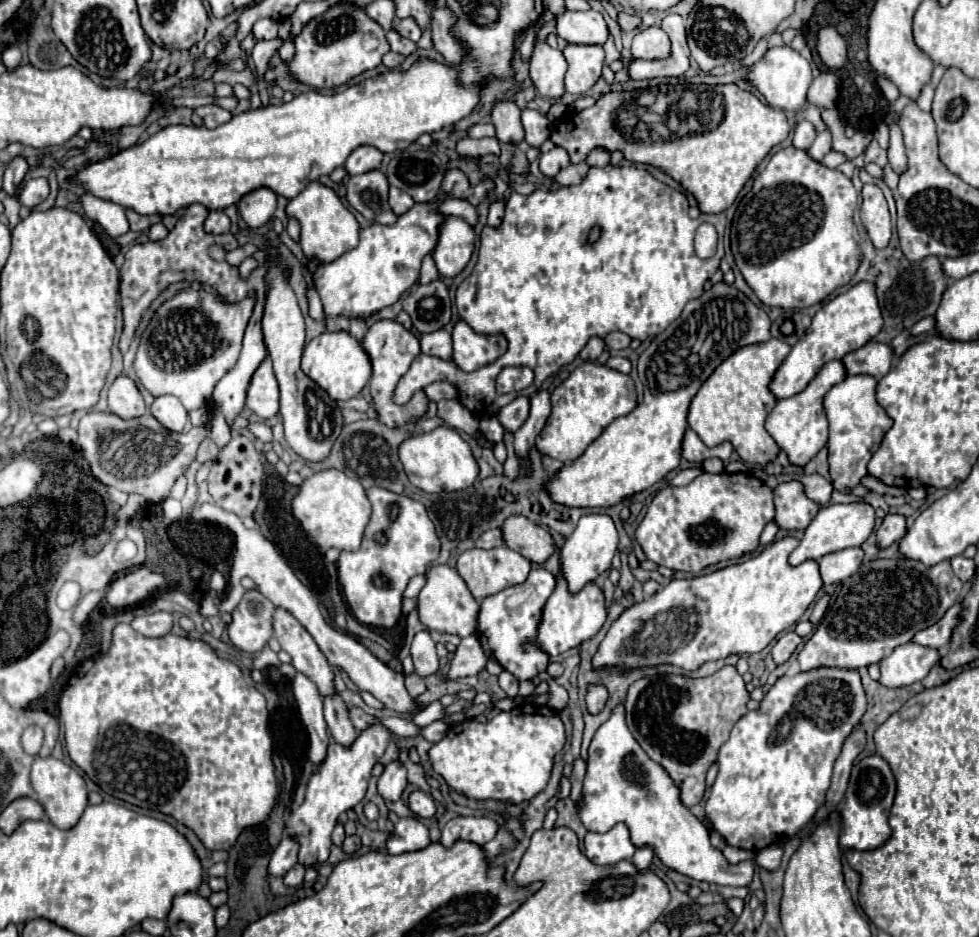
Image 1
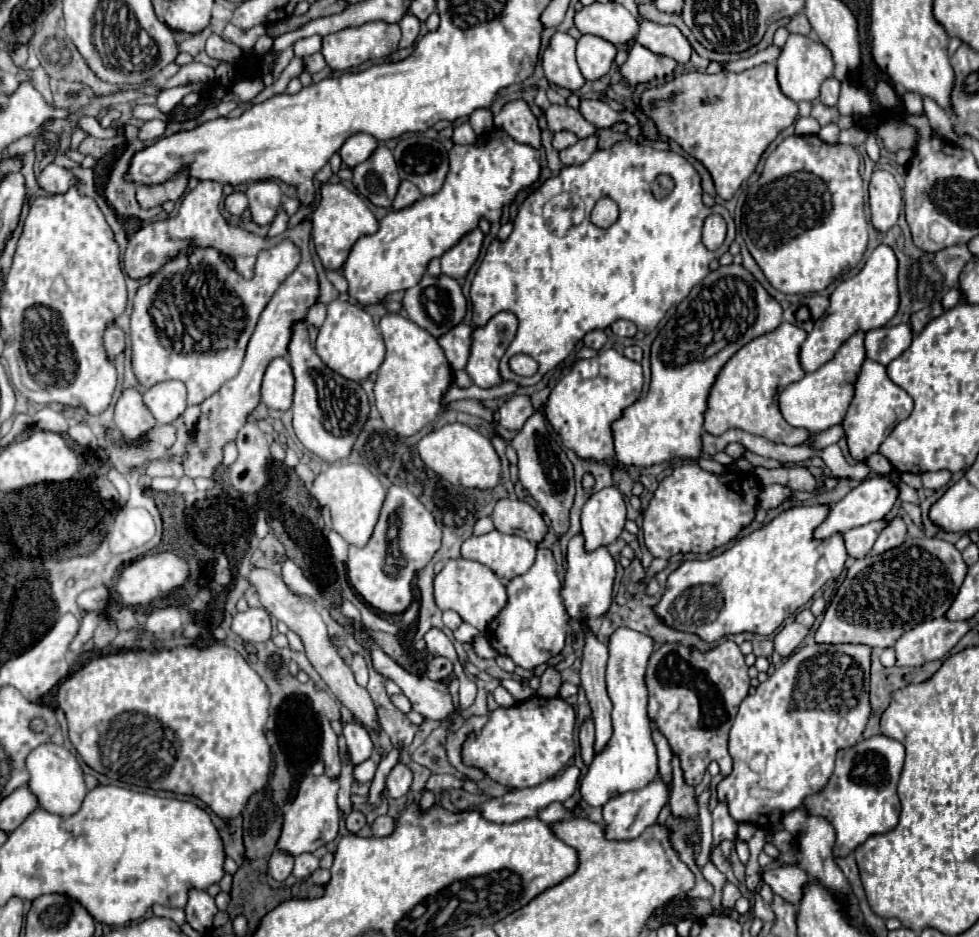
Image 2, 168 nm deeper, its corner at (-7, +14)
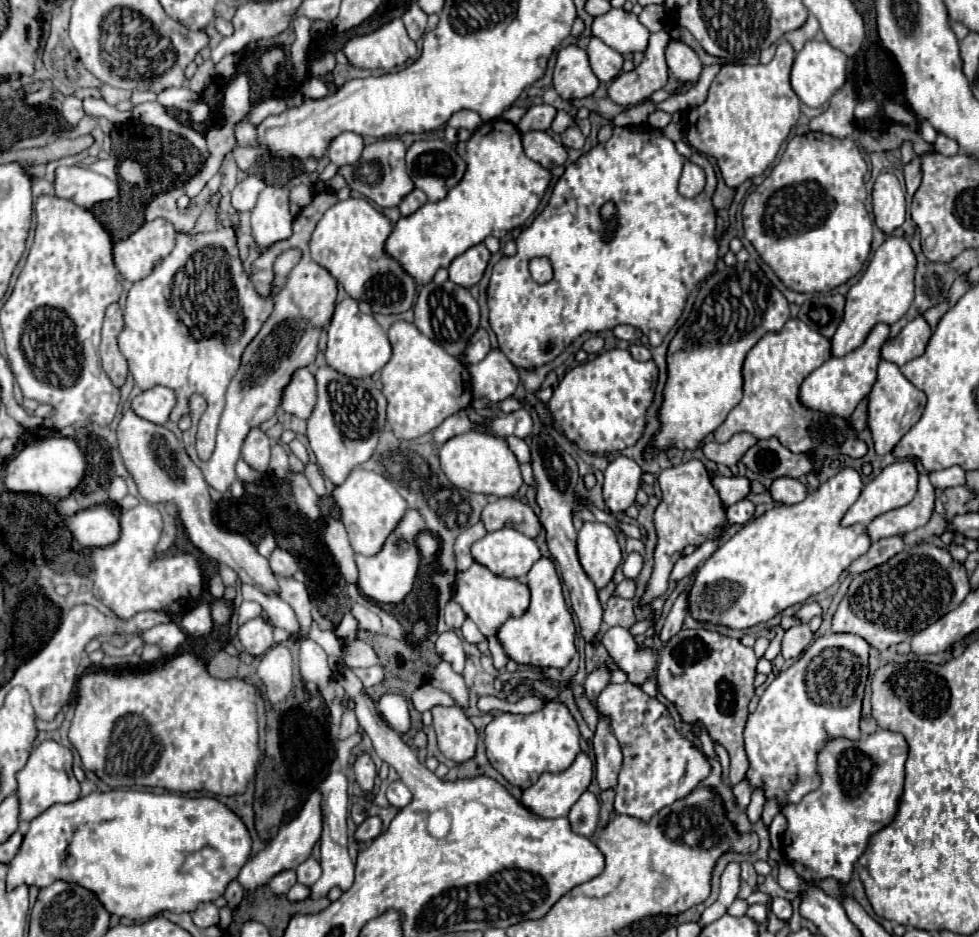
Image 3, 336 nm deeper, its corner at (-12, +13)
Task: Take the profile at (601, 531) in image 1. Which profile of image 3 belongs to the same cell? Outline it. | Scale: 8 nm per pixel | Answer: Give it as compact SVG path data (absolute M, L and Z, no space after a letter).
M621 454L611 460L611 464L605 470L605 482L603 482L603 500L609 512L613 514L625 512L635 502L635 492L641 484L639 478L641 478L641 468L637 466L637 462Z

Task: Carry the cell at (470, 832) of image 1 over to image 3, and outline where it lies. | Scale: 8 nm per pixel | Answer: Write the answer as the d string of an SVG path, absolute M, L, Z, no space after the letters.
M579 754L575 758L575 762L565 772L561 772L561 774L543 774L531 788L523 790L523 794L519 796L519 802L523 802L523 806L527 806L527 810L531 810L531 814L539 814L541 818L567 816L571 806L587 790L591 778L593 778L593 762L587 754Z

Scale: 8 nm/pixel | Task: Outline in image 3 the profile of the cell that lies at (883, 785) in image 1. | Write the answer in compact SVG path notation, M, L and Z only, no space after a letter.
M887 730L855 742L837 738L825 744L819 754L821 786L809 792L799 804L789 804L781 810L787 818L783 854L801 878L811 882L823 878L847 882L851 878L853 864L865 852L869 836L895 820L903 794L905 760L905 738Z

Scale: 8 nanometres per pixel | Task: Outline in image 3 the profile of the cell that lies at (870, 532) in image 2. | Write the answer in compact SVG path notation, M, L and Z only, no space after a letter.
M923 474L919 476L919 490L915 498L909 504L895 508L893 512L877 516L871 524L867 524L867 536L871 538L871 542L877 542L887 536L907 534L927 524L933 512L933 502L935 502L935 488L931 486L929 478Z

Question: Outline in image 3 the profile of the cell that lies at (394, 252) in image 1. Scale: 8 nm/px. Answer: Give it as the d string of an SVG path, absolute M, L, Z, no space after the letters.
M493 120L481 124L467 142L457 144L457 154L467 162L467 174L463 176L463 180L453 186L443 200L425 202L411 216L401 216L385 242L385 254L397 260L403 270L411 274L417 286L429 284L439 268L447 268L453 258L463 254L467 248L483 242L487 236L493 234L495 238L501 238L509 230L521 226L535 212L551 182L551 172L539 162L533 162L525 156L521 148L521 132L515 124L507 120Z

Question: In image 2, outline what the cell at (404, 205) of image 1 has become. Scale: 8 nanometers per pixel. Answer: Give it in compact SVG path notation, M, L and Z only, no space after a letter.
M402 181L392 207L398 211L398 209L404 209L404 207L416 203L418 199L422 199L422 193L418 191L418 187L414 183L410 183L410 181Z

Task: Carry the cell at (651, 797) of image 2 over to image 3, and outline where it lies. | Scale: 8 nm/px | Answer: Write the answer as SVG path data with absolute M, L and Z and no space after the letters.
M631 682L609 684L597 698L597 712L609 716L613 734L623 750L623 768L617 780L615 812L649 822L661 808L685 798L711 770L707 756L691 738L677 734L669 710Z

